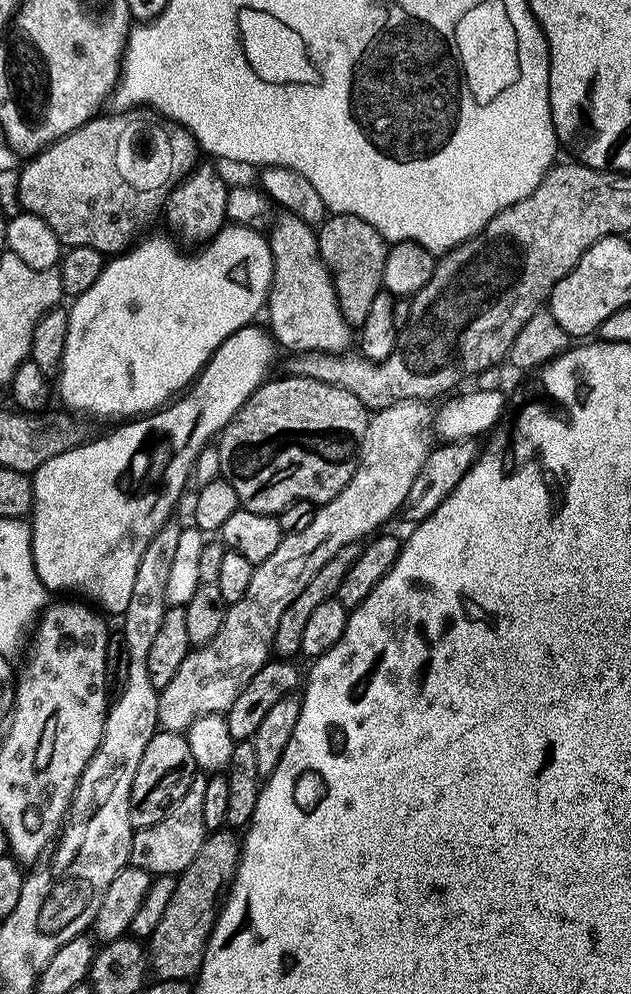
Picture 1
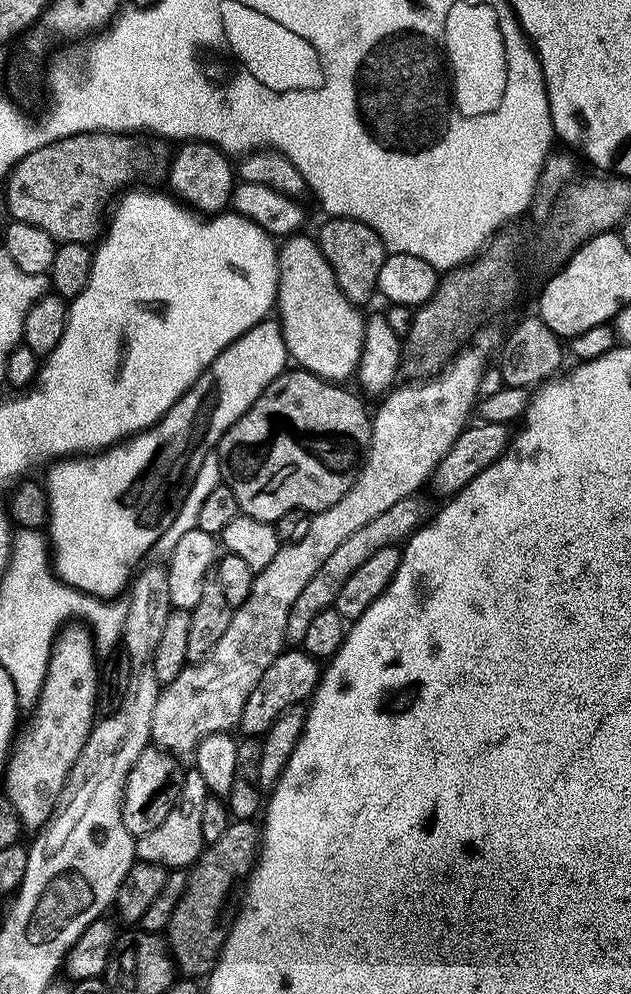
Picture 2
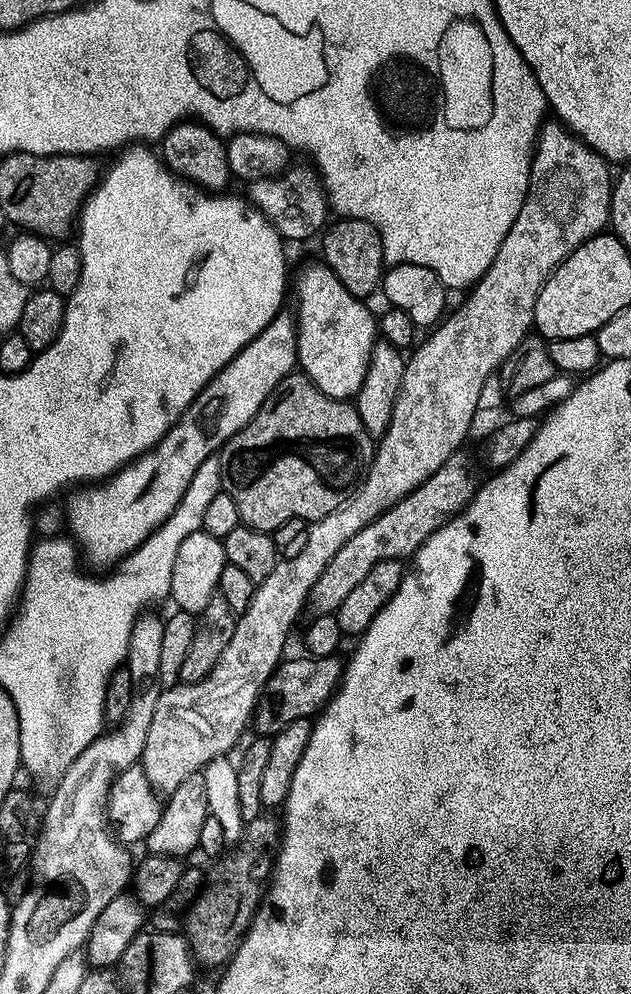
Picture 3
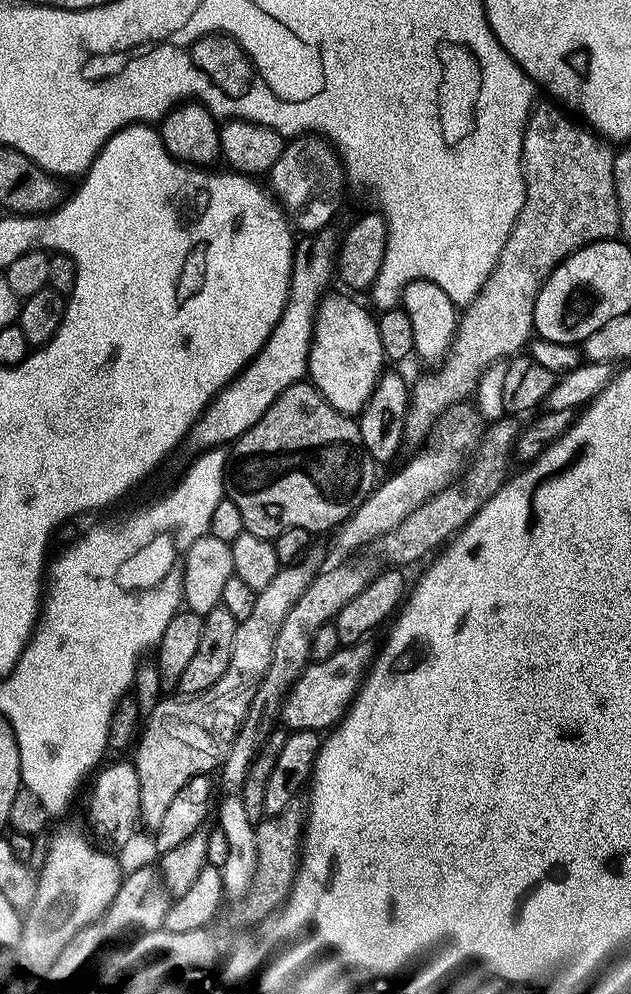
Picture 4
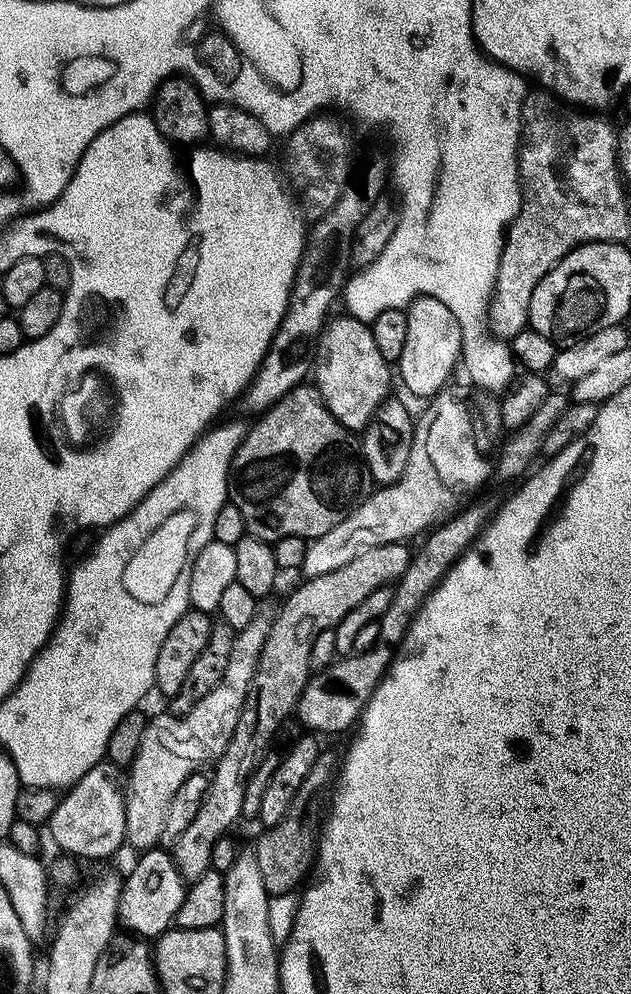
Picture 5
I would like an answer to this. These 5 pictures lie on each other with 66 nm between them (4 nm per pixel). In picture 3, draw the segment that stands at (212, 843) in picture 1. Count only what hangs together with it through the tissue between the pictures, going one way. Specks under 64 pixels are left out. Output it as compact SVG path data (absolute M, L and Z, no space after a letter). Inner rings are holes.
M262 814L258 818L245 823L244 832L239 840L235 841L233 848L236 849L233 852L231 849L231 851L215 861L216 869L213 870L212 876L210 872L210 879L200 889L200 895L196 897L195 902L188 909L186 919L182 924L182 932L188 941L189 948L192 949L192 958L197 965L204 967L205 964L208 968L218 967L217 969L227 965L232 958L232 953L240 945L240 939L244 937L248 923L256 915L256 910L260 907L266 895L266 885L269 883L272 874L282 835L281 821L277 817L275 820L272 816L275 815Z

